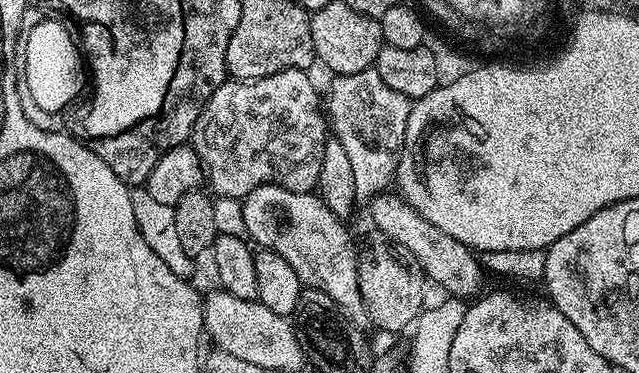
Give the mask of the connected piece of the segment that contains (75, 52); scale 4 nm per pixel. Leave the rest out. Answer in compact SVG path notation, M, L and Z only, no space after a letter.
M47 18L29 30L21 42L21 82L29 102L31 97L31 102L37 109L55 114L58 110L65 109L82 92L85 58L78 41L66 42L59 35L57 19Z

